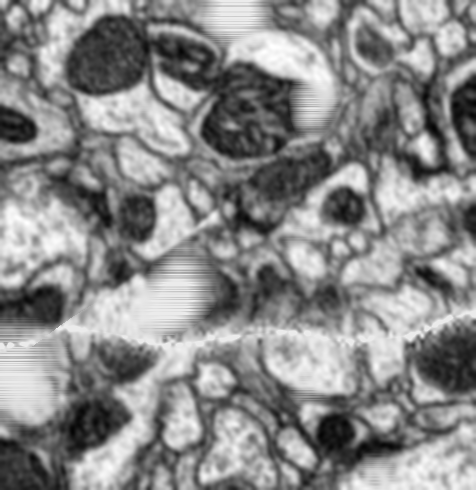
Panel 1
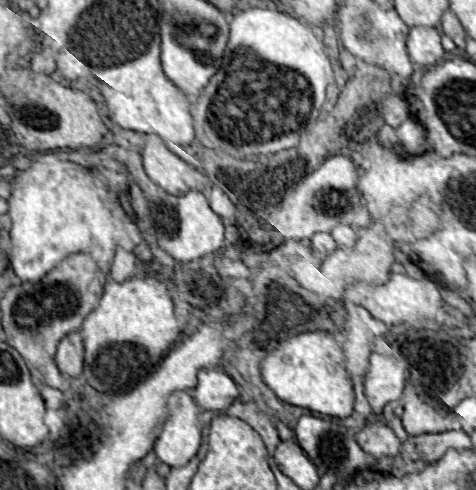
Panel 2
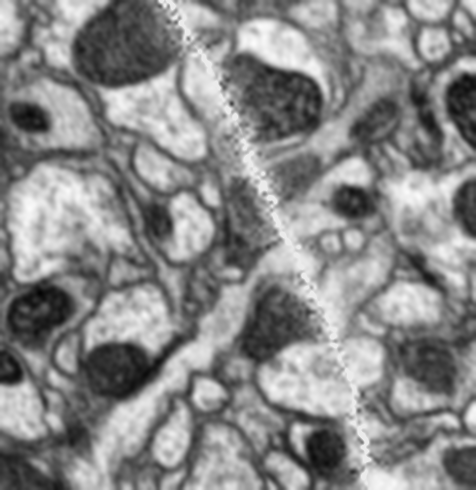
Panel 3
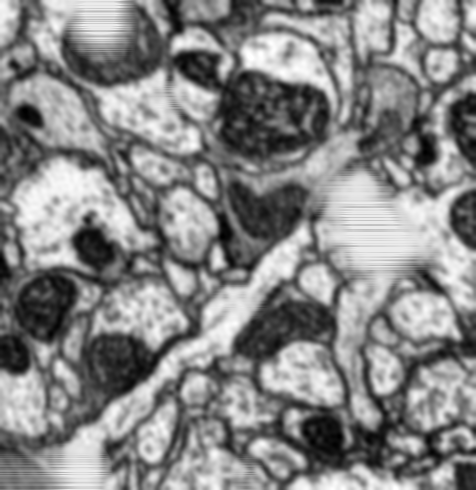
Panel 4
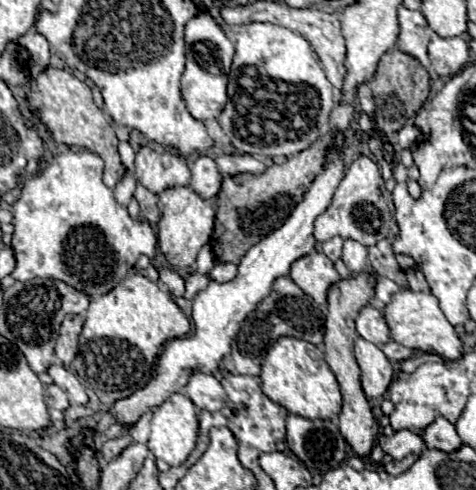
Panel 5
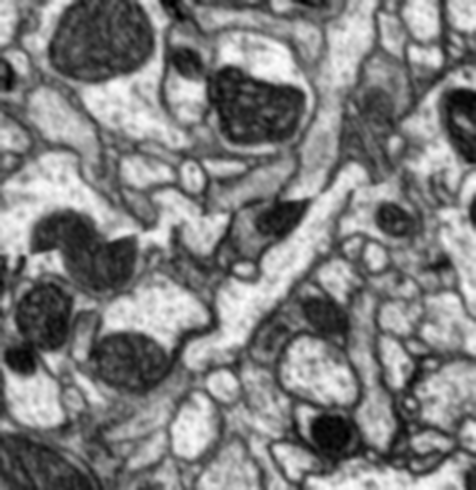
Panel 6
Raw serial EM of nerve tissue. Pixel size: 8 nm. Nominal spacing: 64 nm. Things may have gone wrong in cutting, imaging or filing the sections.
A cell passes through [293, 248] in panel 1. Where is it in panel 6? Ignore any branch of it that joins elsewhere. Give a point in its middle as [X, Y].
[339, 279]

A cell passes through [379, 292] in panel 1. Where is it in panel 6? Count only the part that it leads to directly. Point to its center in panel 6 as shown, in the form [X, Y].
[449, 331]

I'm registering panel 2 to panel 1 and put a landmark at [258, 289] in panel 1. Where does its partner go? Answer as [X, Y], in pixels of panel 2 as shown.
[267, 299]

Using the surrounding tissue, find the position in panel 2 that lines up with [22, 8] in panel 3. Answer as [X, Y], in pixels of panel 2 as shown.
[11, 0]

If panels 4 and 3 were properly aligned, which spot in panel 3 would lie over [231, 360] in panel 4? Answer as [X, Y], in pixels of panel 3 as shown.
[235, 364]

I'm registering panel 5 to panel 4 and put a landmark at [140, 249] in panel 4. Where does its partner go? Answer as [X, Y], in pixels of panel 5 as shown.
[131, 254]

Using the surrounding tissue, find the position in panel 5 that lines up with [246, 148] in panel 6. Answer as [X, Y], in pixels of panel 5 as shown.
[264, 147]

